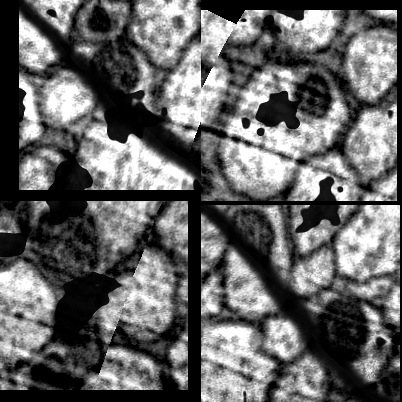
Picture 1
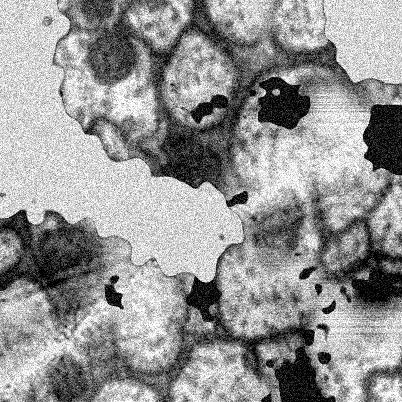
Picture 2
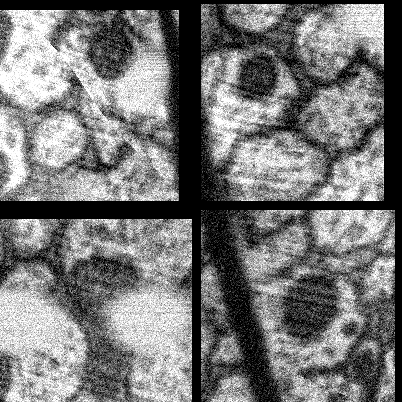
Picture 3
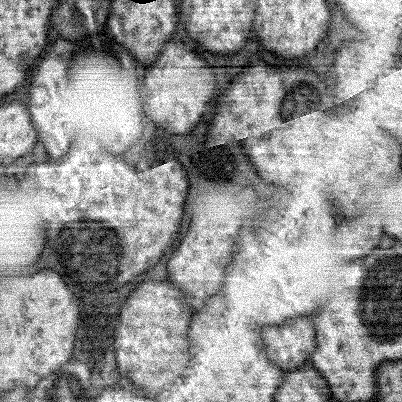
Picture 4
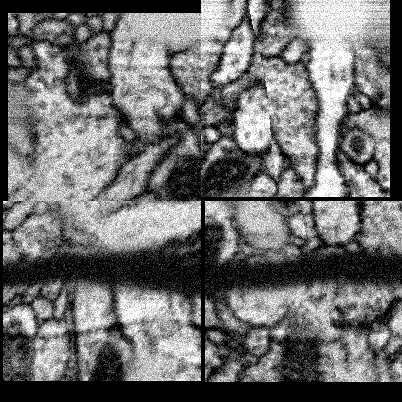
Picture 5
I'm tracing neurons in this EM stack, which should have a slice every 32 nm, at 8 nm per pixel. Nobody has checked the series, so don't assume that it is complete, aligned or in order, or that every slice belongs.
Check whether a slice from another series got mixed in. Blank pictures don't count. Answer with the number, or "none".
5

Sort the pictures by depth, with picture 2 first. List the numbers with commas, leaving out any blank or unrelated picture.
2, 3, 1, 4

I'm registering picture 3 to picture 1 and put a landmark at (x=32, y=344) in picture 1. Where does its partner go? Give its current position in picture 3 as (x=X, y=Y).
(x=63, y=393)

